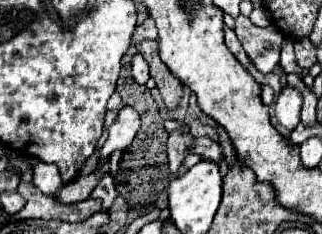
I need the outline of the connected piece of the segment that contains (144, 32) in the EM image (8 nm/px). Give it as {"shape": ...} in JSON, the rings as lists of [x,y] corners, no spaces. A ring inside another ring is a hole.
{"shape":[[[146,18],[144,24],[136,26],[132,35],[132,42],[137,46],[143,40],[157,40],[157,38],[158,31],[157,28],[154,28],[154,20],[152,18]]]}

